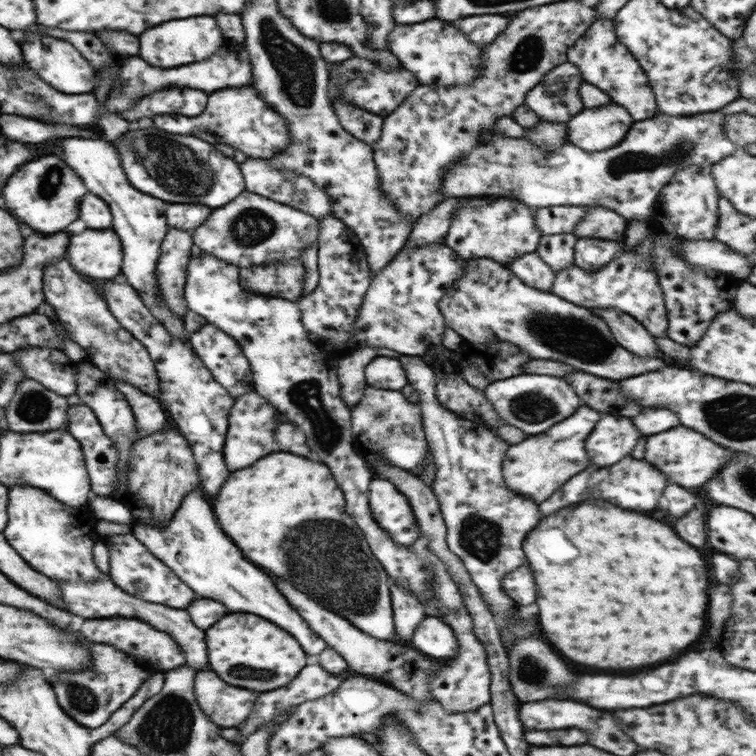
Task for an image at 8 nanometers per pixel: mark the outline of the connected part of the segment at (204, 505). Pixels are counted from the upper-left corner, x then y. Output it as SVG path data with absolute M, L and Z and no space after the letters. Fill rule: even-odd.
M200 487L194 488L184 496L184 500L182 500L166 528L162 529L160 526L136 523L132 526L132 530L134 537L142 542L148 548L148 551L156 558L164 561L164 564L172 569L184 584L192 588L196 594L200 594L202 598L214 598L214 600L222 602L224 606L228 606L230 612L240 610L240 612L250 612L250 614L256 614L256 616L262 616L262 618L270 620L272 624L276 624L282 630L286 630L288 634L292 634L300 642L300 646L306 650L308 656L318 656L326 648L326 642L320 636L316 636L308 628L308 624L300 618L300 614L288 604L288 600L284 596L280 596L280 592L276 590L272 580L262 570L258 570L254 564L250 564L250 561L246 560L242 551L232 542L232 539L220 528L213 512L212 502Z

